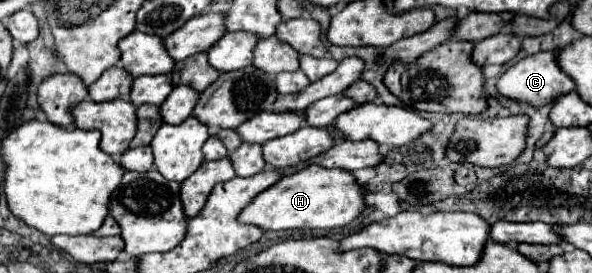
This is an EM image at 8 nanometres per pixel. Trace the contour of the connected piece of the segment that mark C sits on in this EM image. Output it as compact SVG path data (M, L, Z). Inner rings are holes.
M543 51L543 53L529 55L525 59L517 61L515 65L511 65L497 81L497 91L499 91L499 95L503 95L507 99L527 103L527 105L539 109L539 107L549 105L549 101L557 101L561 95L575 91L575 87L573 87L573 81L569 77L565 77L565 73L557 67L555 51Z

